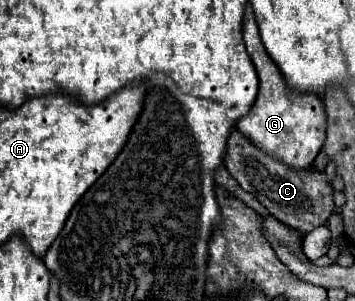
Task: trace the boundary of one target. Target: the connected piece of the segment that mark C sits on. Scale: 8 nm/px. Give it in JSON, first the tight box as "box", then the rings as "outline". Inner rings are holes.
{"box":[224,129,334,235],"outline":[[[236,129],[228,137],[228,151],[226,151],[224,165],[244,191],[252,193],[280,223],[300,231],[302,235],[324,225],[328,217],[332,215],[332,209],[334,209],[332,187],[326,181],[324,173],[318,173],[314,169],[294,171],[286,167],[284,163],[280,165],[278,159],[272,161],[272,157],[258,151]]]}

